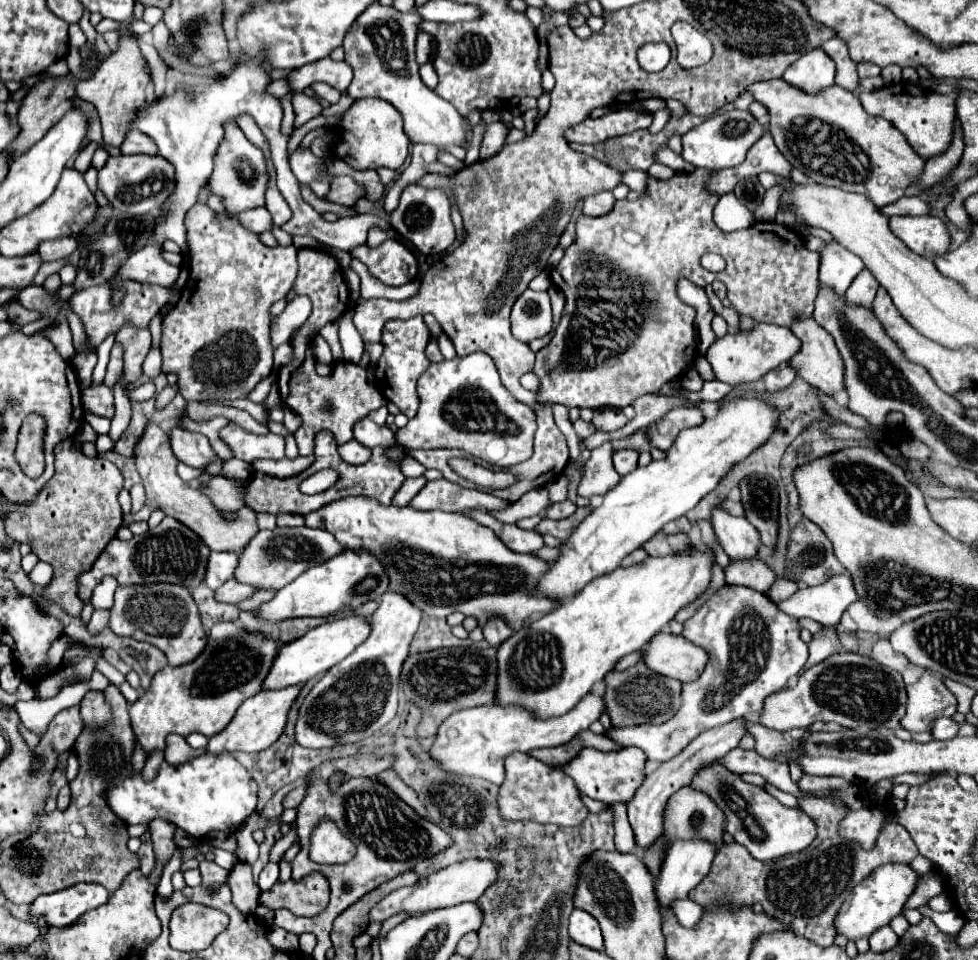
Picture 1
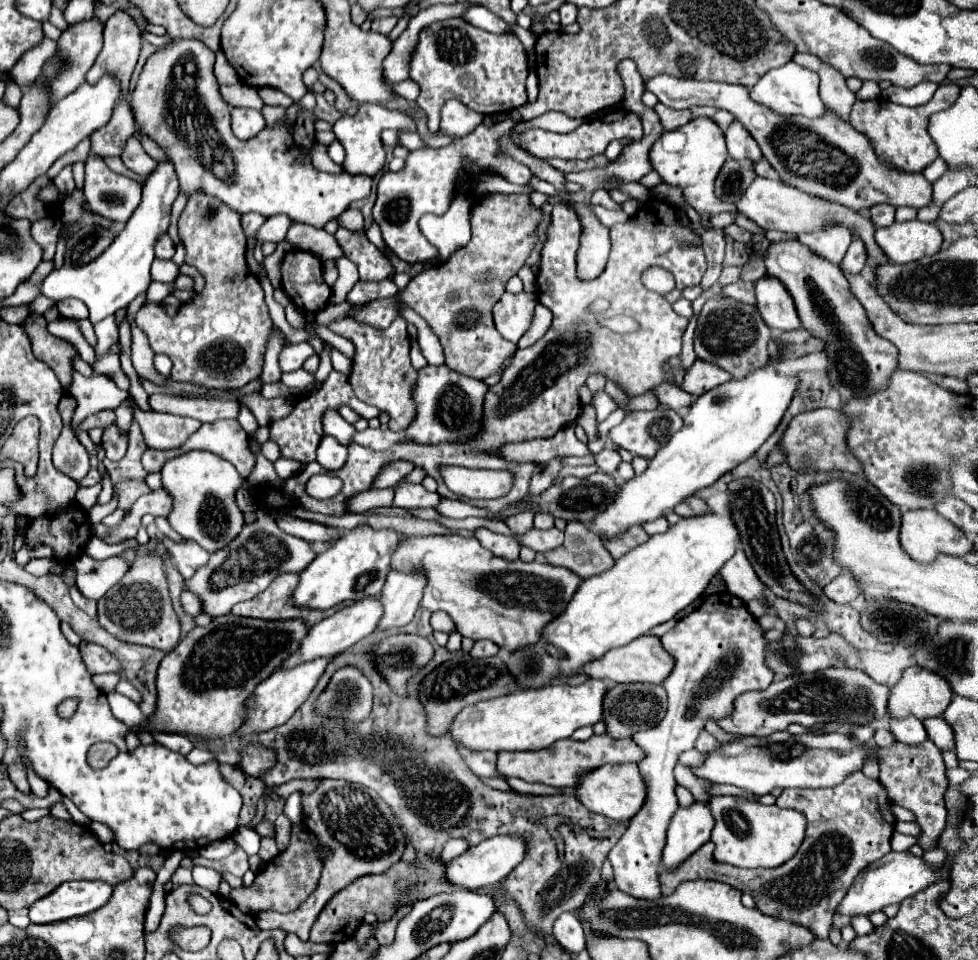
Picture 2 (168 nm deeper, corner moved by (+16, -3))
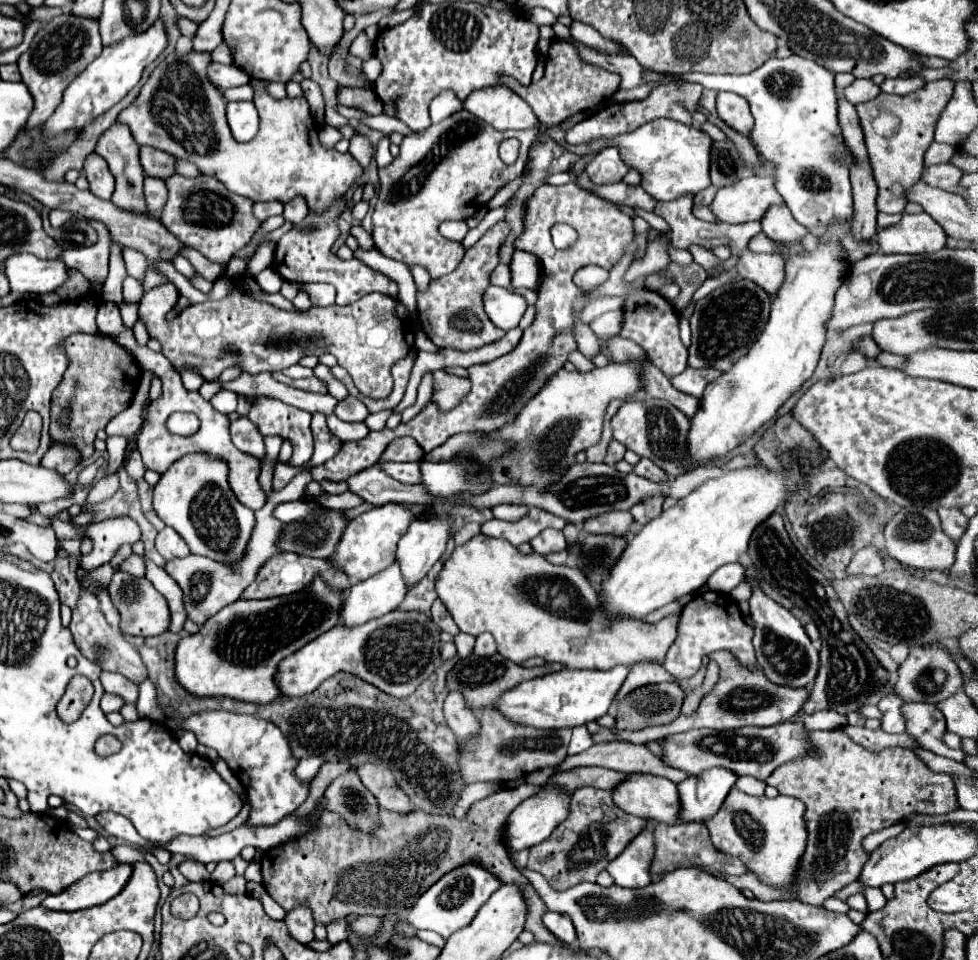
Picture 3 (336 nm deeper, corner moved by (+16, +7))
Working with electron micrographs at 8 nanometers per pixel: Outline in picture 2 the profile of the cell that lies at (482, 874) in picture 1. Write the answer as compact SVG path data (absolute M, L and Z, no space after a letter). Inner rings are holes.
M512 836L486 838L478 846L472 846L464 854L460 854L460 856L452 858L450 862L446 862L446 876L444 876L444 880L450 882L452 886L456 886L458 890L470 890L470 892L486 888L486 886L494 886L496 882L506 878L508 872L516 864L520 864L520 860L524 858L524 852L526 852L526 846L518 838L512 838Z

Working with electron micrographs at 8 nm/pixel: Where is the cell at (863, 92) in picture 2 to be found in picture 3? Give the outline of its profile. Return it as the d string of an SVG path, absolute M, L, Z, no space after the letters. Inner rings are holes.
M854 80L848 88L842 90L842 94L850 104L856 106L856 104L876 98L880 94L880 88L872 80Z

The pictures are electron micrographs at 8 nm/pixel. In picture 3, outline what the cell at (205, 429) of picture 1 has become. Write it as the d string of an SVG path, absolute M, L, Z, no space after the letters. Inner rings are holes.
M172 414L172 418L168 418L168 430L172 434L180 434L180 436L190 436L198 430L198 418L194 414Z

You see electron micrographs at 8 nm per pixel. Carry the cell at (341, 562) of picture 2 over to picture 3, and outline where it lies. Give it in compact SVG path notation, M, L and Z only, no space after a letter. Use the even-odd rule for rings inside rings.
M384 504L380 508L372 508L370 512L360 514L358 518L350 520L342 540L336 548L334 558L330 560L334 566L342 568L352 582L362 582L380 570L386 570L396 558L396 544L400 536L408 530L410 522L416 516L402 504Z

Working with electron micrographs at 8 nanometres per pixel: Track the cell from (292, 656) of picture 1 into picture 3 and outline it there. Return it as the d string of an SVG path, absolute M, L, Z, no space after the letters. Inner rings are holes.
M392 562L380 574L350 588L348 596L344 596L340 622L346 626L358 626L384 616L390 610L396 610L406 594L408 586L400 572L400 564Z

